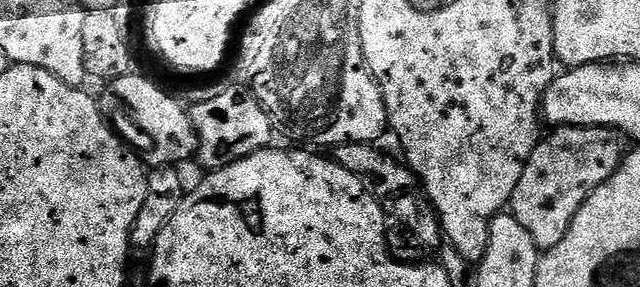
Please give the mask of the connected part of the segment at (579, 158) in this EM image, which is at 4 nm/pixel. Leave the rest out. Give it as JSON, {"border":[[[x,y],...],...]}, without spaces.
{"border":[[[560,127],[552,134],[545,136],[536,146],[536,150],[530,155],[526,167],[522,171],[522,179],[518,179],[518,187],[514,191],[510,202],[510,212],[513,217],[526,227],[526,235],[534,239],[537,249],[543,251],[553,249],[558,243],[562,243],[562,235],[570,227],[574,215],[586,203],[586,199],[598,186],[606,183],[616,174],[620,168],[622,152],[620,153],[621,138],[611,129],[574,129]]]}

